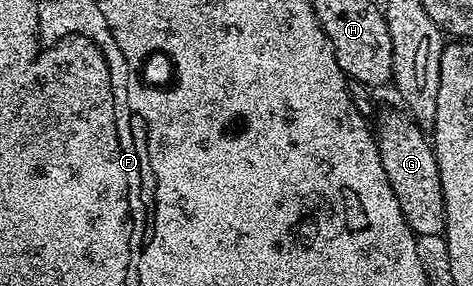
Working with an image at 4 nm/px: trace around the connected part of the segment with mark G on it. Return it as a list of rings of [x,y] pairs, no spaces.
[[[384,111],[375,116],[374,134],[378,153],[382,157],[382,169],[386,169],[386,177],[394,189],[394,197],[398,197],[398,205],[402,209],[402,217],[410,225],[416,236],[443,236],[446,209],[442,197],[442,177],[438,173],[436,148],[430,142],[425,128],[412,120],[411,115],[400,111]]]

